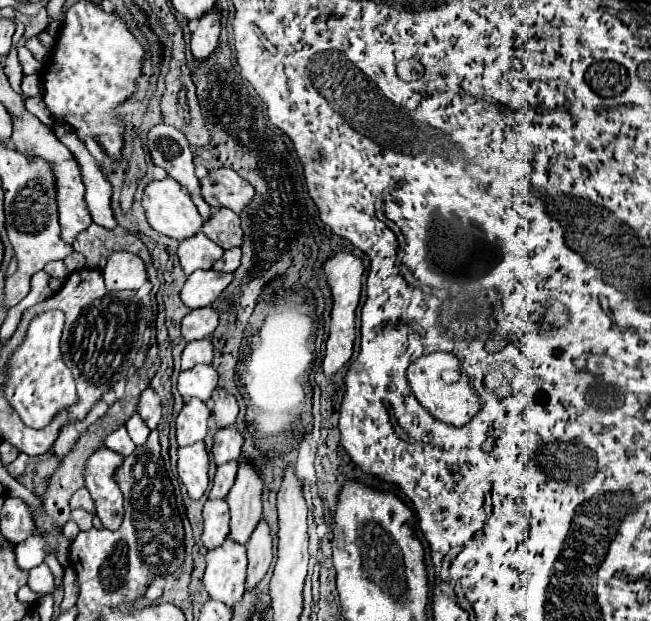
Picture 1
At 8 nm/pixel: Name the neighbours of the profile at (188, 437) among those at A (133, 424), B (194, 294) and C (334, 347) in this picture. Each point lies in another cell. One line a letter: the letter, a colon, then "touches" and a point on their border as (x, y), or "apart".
A: apart
B: apart
C: apart

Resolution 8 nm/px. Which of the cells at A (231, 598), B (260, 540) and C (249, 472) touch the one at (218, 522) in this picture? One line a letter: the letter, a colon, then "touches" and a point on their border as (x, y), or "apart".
A: touches (218, 545)
B: apart
C: touches (229, 516)

